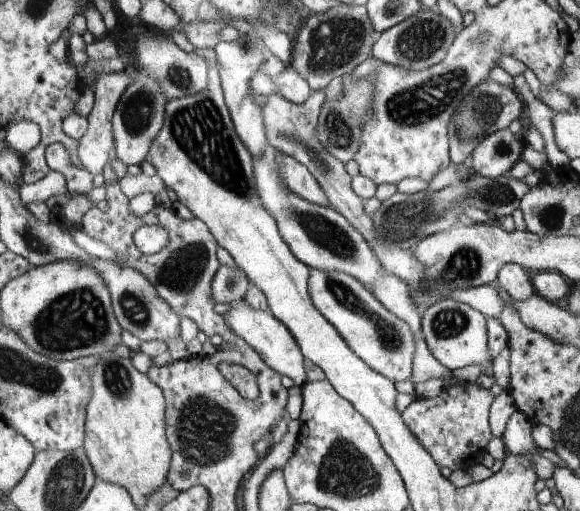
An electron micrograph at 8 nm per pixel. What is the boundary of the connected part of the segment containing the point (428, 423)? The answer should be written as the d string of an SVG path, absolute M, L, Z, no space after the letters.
M487 382L457 383L433 399L414 399L403 412L403 419L431 451L439 468L447 467L451 472L457 469L471 471L479 465L483 453L488 453L491 439L494 439L491 409L495 399Z

